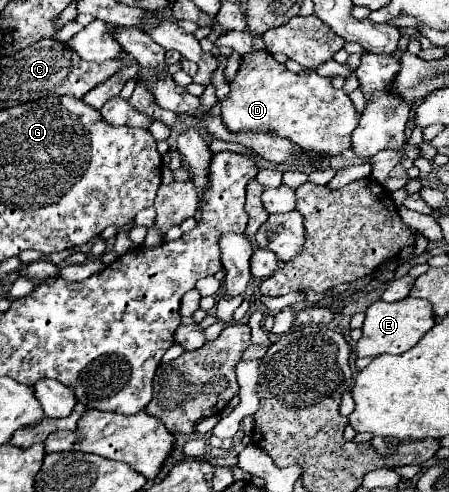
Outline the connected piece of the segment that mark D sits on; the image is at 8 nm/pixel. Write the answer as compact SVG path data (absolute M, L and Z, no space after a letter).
M252 50L242 56L236 78L230 82L230 94L222 100L222 122L228 130L238 132L270 132L296 142L300 148L316 154L338 156L350 148L350 136L358 126L360 114L354 110L350 98L332 86L332 78L322 78L314 70L294 74L278 64L270 52Z

